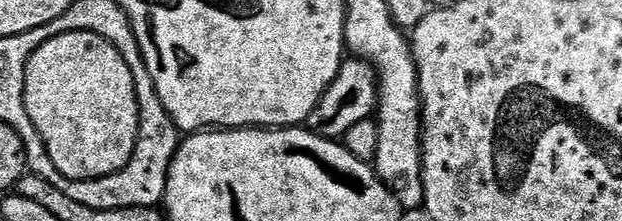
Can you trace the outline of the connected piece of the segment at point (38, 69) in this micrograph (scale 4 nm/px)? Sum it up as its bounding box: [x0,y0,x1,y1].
[21,32,139,184]

